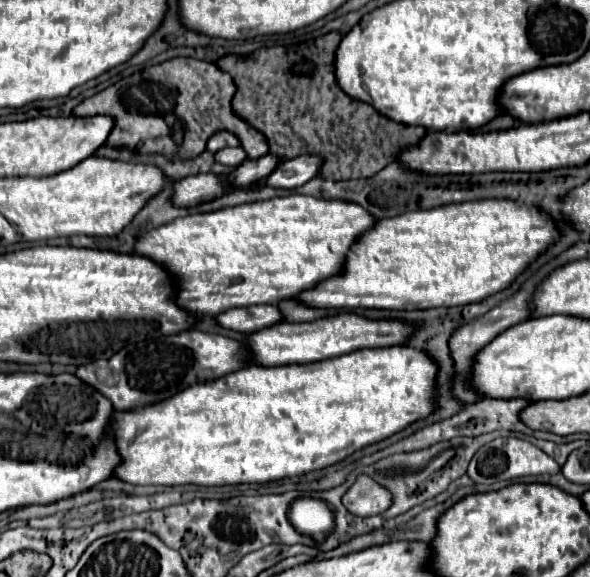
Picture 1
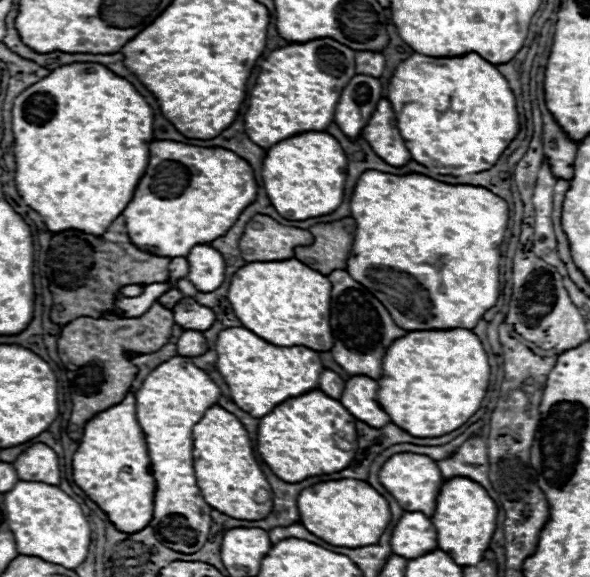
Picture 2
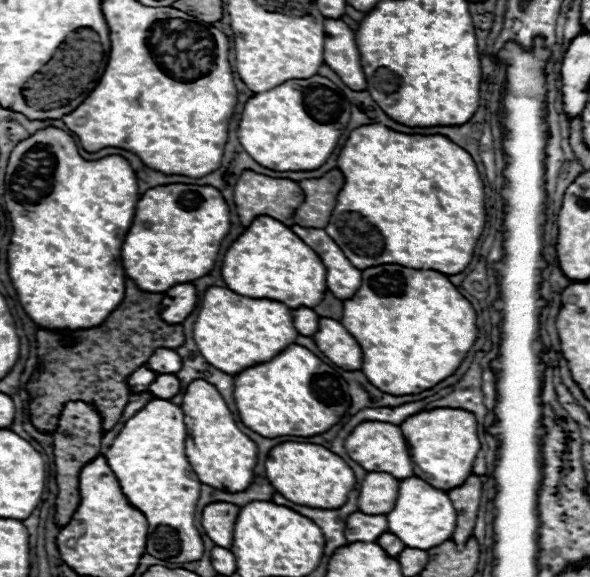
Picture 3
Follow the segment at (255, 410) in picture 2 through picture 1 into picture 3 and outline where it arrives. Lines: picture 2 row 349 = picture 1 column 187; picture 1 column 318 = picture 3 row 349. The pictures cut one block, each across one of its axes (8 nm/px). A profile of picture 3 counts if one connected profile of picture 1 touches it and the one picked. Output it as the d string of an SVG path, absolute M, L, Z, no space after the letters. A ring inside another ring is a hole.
M210 286L204 292L202 308L194 322L194 342L200 354L214 368L234 376L244 368L268 362L296 340L290 308L268 298L246 298L220 286Z

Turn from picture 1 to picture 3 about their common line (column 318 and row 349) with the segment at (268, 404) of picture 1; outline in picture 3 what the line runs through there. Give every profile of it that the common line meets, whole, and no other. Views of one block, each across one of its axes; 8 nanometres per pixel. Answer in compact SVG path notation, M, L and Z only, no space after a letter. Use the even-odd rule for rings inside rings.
M380 264L362 270L362 284L352 298L344 300L340 322L362 348L362 372L366 378L392 396L418 394L454 374L478 336L472 304L458 292L446 274L436 270L414 270L400 264Z

